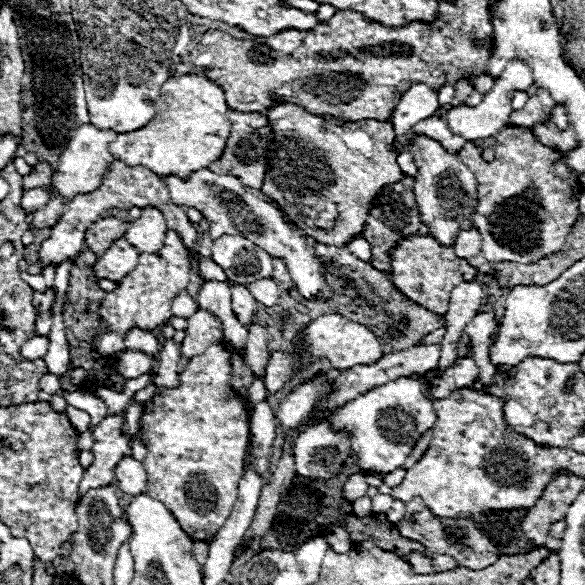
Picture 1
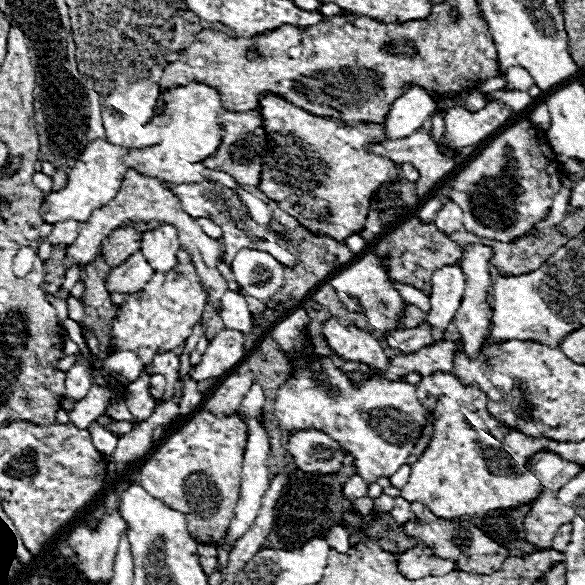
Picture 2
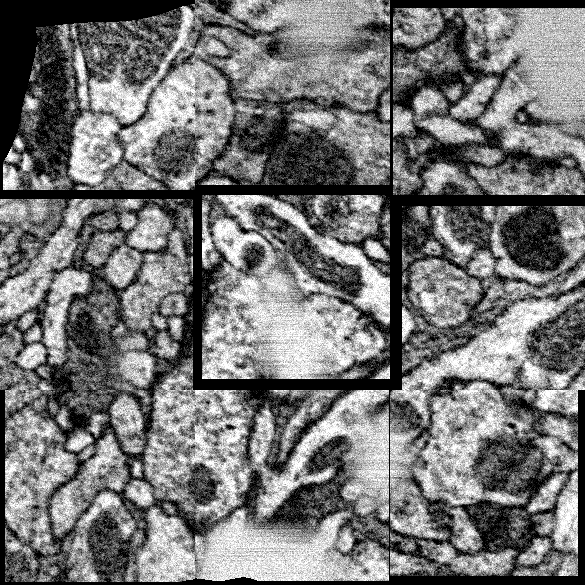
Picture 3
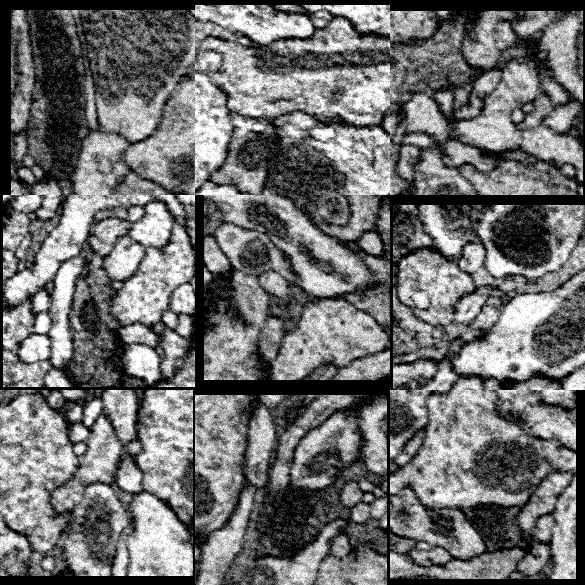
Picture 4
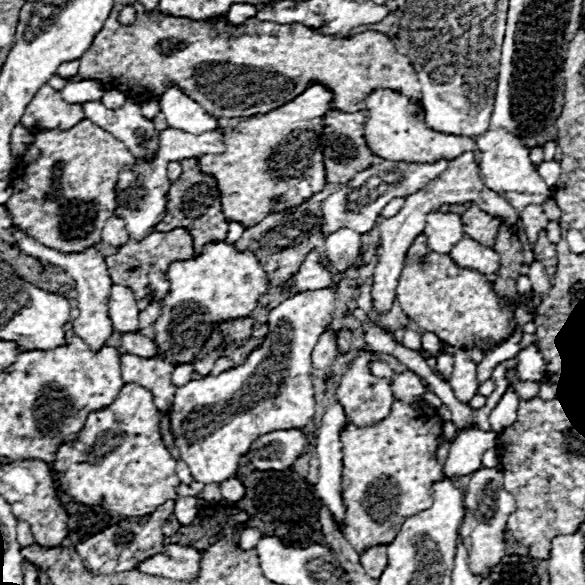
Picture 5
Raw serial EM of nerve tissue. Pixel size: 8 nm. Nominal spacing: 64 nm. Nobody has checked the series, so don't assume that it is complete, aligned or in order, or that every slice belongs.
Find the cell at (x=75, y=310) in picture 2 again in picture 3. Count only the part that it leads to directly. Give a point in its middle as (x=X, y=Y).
(x=27, y=322)

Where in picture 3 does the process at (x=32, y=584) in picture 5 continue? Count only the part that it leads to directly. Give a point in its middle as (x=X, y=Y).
(x=539, y=546)

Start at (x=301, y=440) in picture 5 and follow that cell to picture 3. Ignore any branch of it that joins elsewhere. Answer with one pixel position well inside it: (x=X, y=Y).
(x=539, y=345)

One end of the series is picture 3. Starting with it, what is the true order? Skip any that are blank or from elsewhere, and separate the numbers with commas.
3, 4, 1, 2, 5

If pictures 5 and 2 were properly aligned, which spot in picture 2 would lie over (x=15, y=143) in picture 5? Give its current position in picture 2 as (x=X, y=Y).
(x=549, y=123)

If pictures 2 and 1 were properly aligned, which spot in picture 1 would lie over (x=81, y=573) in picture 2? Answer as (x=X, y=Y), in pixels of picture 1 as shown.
(x=85, y=580)

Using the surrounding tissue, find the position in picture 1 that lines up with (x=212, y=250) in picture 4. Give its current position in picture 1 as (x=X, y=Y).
(x=204, y=261)

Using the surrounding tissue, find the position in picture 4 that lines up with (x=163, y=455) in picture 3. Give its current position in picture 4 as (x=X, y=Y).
(x=155, y=450)

